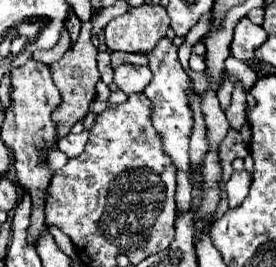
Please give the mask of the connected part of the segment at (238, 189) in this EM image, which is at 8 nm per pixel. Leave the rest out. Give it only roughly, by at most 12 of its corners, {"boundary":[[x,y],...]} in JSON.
{"boundary":[[233,172],[227,182],[229,206],[237,208],[249,194],[251,174]]}

